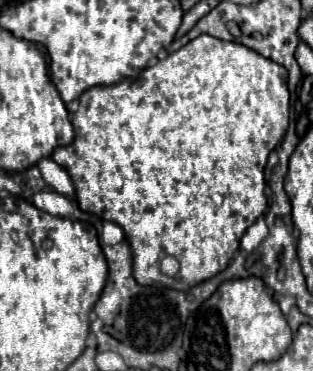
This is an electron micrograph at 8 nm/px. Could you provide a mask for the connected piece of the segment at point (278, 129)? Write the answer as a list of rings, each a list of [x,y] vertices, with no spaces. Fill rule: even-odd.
[[[200,35],[188,45],[184,45],[180,51],[168,55],[166,59],[158,61],[156,65],[144,69],[136,79],[124,79],[114,85],[100,85],[92,87],[82,93],[80,107],[71,117],[74,125],[74,141],[66,147],[56,147],[52,153],[52,159],[64,167],[74,183],[78,205],[82,211],[94,213],[104,221],[112,221],[124,229],[126,241],[132,247],[134,255],[134,277],[140,281],[140,285],[160,283],[170,289],[188,291],[192,285],[206,281],[214,277],[216,273],[224,271],[234,255],[234,251],[240,247],[240,237],[250,227],[252,221],[264,215],[264,209],[268,207],[266,199],[266,179],[264,179],[264,167],[268,161],[268,153],[280,143],[284,137],[290,122],[290,93],[286,85],[286,69],[266,57],[260,57],[260,53],[248,49],[246,45],[240,45],[236,41],[222,41],[212,35]],[[172,255],[180,261],[180,273],[176,277],[166,277],[160,271],[160,261]]]

